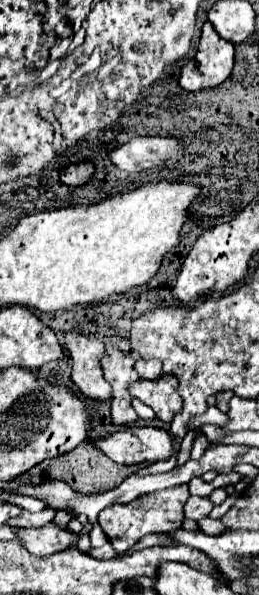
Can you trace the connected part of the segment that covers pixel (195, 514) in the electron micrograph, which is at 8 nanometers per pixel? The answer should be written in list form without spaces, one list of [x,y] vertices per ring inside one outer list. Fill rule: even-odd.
[[[189,496],[189,500],[185,502],[185,518],[189,518],[189,520],[201,520],[201,518],[205,518],[211,510],[213,510],[213,504],[211,504],[209,498]]]

